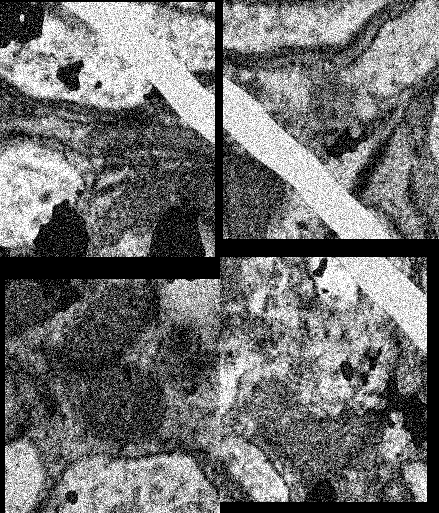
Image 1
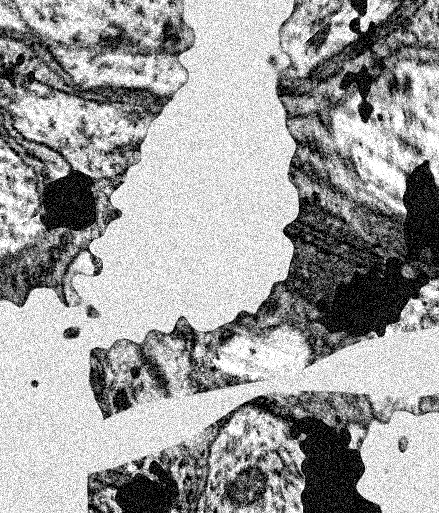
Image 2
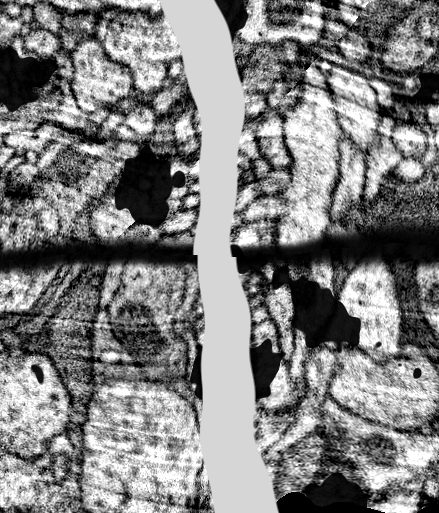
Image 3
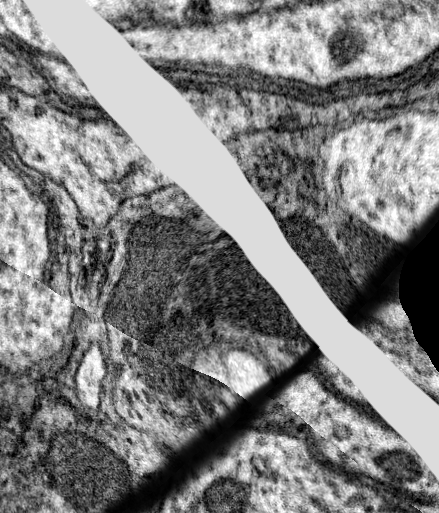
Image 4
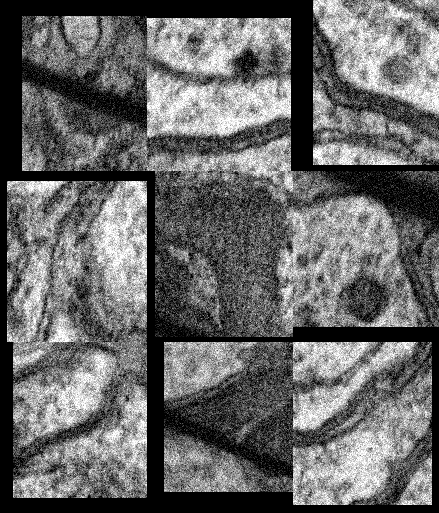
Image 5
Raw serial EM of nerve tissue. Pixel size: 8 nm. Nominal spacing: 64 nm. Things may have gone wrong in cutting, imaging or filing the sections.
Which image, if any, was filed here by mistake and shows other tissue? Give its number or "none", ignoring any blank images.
3

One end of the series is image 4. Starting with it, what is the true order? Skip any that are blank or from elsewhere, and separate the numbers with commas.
4, 2, 5, 1

